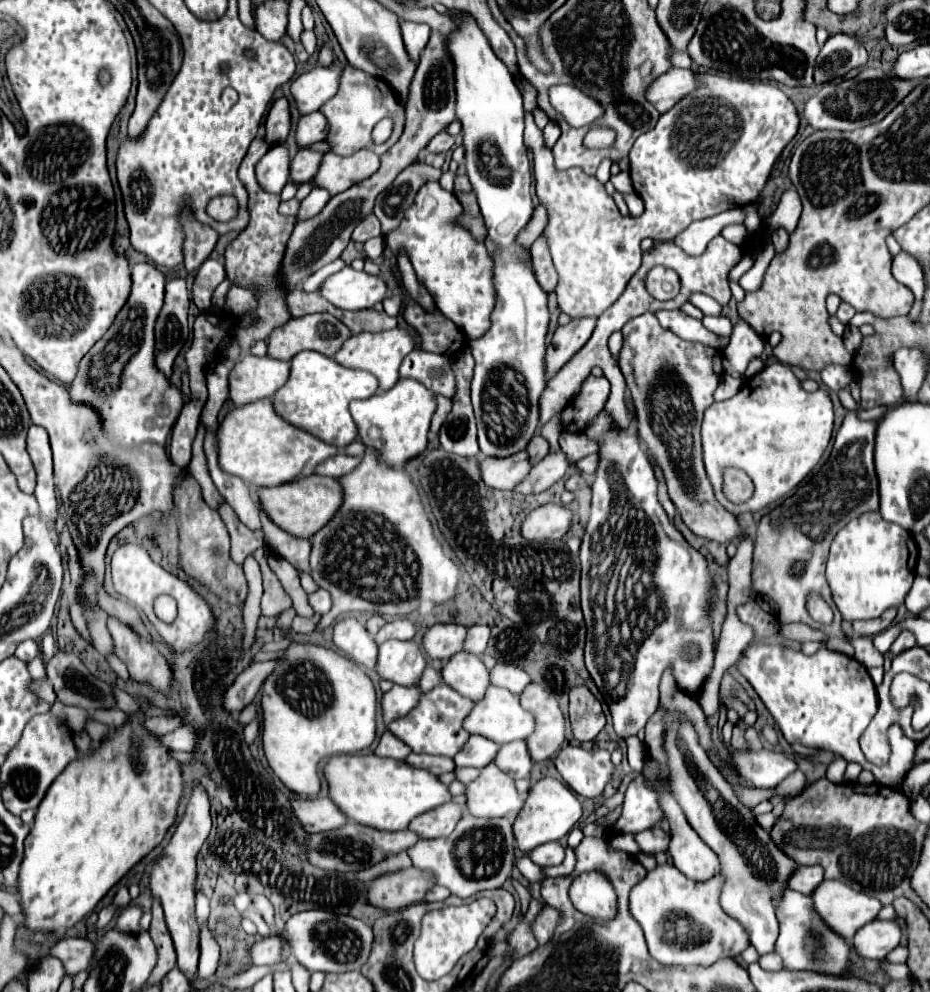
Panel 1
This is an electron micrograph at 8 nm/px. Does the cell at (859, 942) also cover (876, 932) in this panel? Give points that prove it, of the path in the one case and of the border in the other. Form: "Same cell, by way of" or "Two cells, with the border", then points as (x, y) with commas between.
Same cell, by way of (867, 937)

